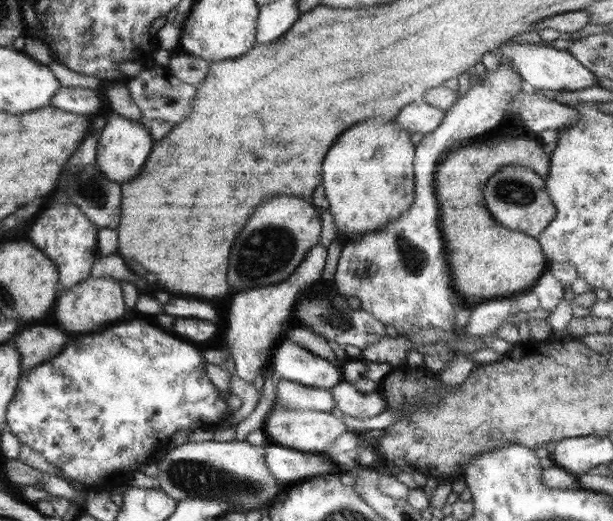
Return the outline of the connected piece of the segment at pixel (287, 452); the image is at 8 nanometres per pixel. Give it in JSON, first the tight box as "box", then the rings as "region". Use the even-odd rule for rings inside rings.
{"box":[265,443,337,485],"region":[[[269,443],[265,445],[265,461],[279,482],[288,485],[337,473],[336,464],[325,454],[302,452]]]}

